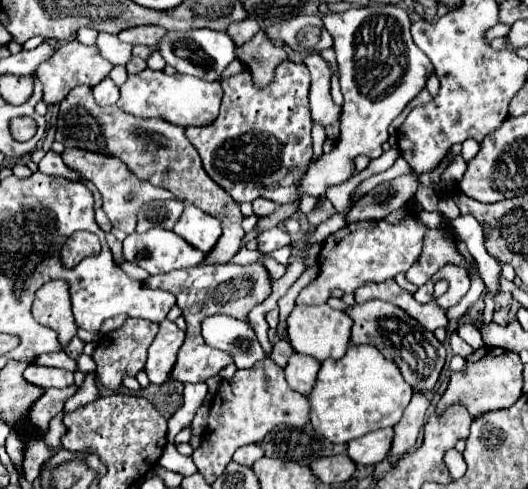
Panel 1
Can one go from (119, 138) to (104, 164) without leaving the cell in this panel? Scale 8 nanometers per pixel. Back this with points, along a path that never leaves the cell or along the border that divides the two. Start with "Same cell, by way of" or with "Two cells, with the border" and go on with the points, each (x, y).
Two cells, with the border (66, 148), (75, 147), (118, 156), (126, 163), (130, 171), (133, 171), (140, 179), (160, 187)

